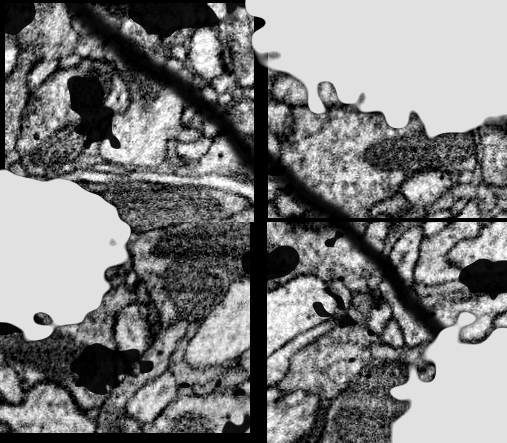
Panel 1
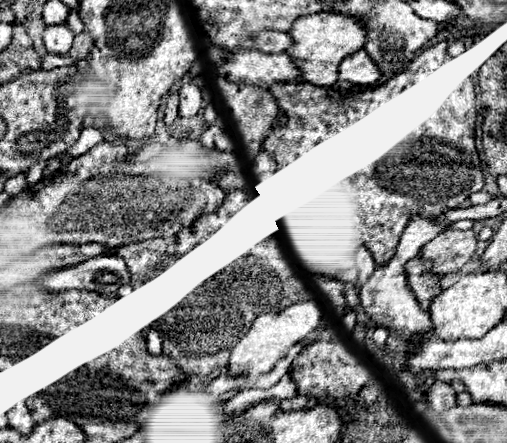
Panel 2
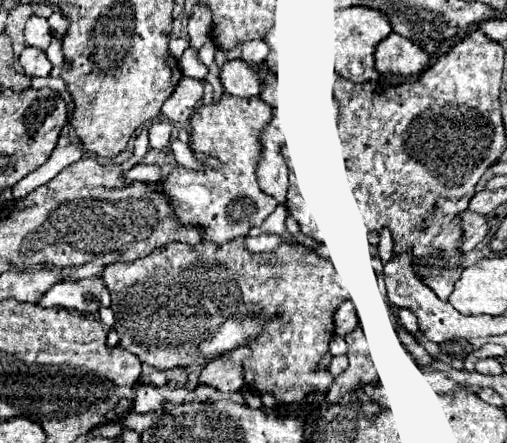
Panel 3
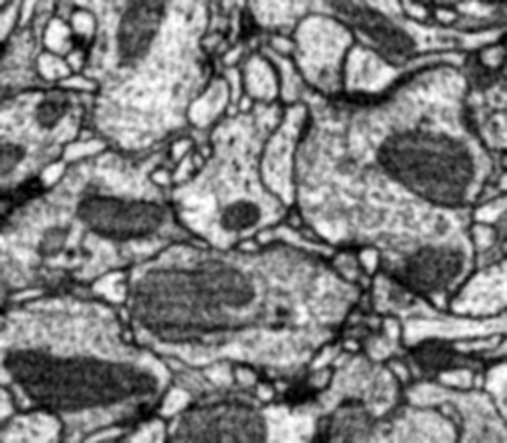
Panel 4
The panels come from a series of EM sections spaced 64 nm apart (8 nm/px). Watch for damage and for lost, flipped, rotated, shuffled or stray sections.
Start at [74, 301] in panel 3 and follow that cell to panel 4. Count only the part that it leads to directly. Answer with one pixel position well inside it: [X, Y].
[113, 289]

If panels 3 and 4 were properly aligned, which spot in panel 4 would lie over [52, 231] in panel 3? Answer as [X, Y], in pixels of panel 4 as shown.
[73, 223]

